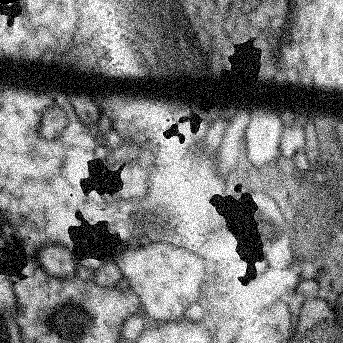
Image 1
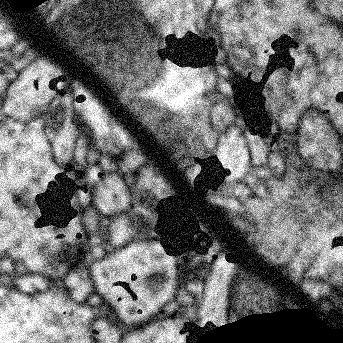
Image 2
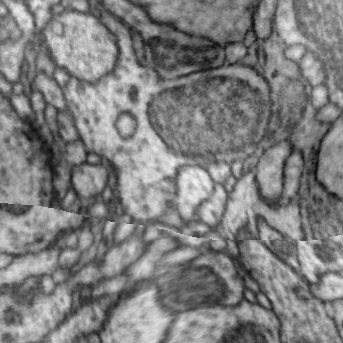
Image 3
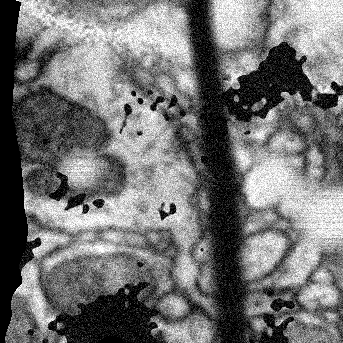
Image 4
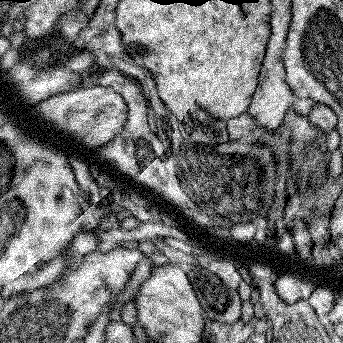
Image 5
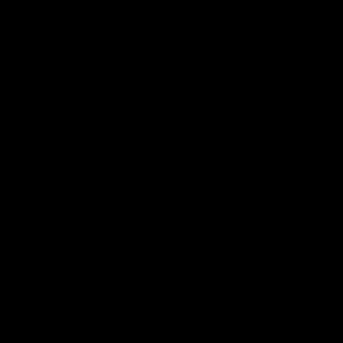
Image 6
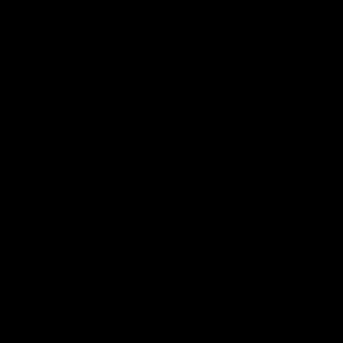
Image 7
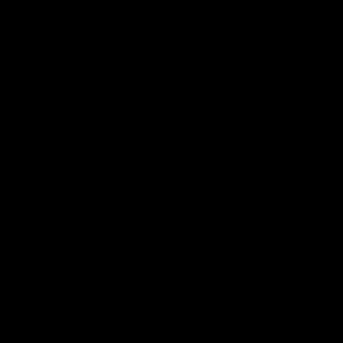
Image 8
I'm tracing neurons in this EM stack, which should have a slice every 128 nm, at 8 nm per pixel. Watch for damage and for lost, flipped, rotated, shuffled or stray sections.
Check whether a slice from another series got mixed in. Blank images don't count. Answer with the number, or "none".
none

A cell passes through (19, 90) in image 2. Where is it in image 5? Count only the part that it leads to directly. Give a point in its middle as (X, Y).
(78, 121)

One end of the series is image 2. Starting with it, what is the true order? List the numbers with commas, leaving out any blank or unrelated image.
2, 1, 4, 5, 3

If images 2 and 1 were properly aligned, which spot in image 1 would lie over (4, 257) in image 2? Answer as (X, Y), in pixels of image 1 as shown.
(45, 213)

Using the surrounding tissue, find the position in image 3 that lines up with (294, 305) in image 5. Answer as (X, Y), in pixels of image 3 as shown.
(305, 313)

